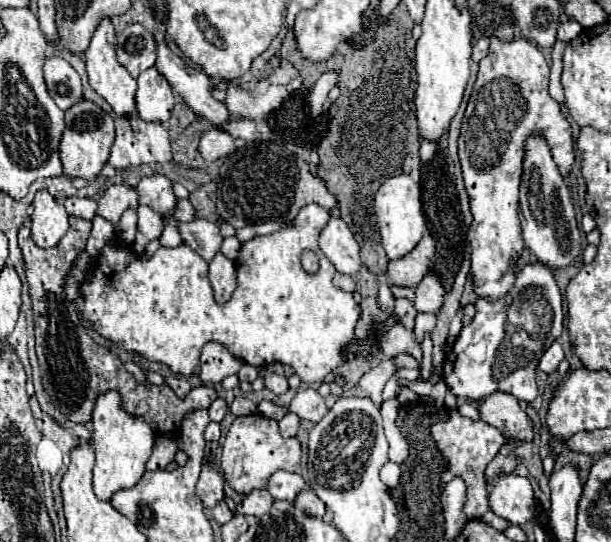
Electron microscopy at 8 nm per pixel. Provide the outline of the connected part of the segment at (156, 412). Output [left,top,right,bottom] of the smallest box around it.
[18,216,216,434]

